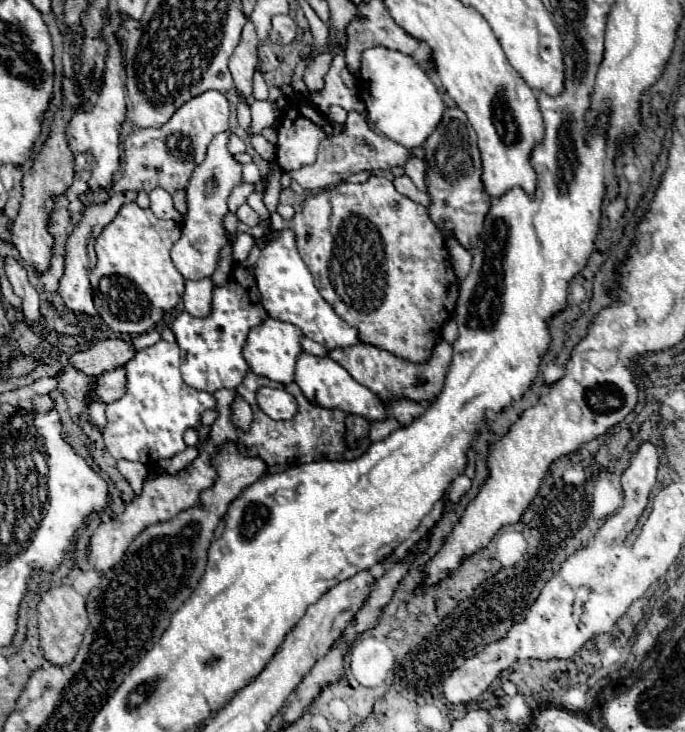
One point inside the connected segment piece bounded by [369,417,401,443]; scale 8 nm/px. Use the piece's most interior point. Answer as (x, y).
(381, 429)

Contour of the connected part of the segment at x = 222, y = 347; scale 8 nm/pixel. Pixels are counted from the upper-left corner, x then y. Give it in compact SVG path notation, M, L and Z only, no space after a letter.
M235 267L227 285L213 289L213 311L209 317L197 319L183 311L173 319L171 331L181 347L181 375L187 385L199 391L215 393L219 389L235 389L243 381L247 375L247 365L241 351L245 347L247 333L251 327L257 327L267 319L259 299L261 295L257 293L253 273Z

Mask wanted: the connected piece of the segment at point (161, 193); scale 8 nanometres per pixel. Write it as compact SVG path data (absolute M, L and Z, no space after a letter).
M155 189L149 193L149 197L151 197L151 209L159 219L173 219L179 223L185 221L185 215L181 215L173 207L173 197L165 189Z

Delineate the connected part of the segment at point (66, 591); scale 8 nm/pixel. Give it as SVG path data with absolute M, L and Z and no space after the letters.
M57 585L43 593L37 611L39 611L39 637L41 647L45 651L45 659L53 665L71 663L81 645L83 633L87 631L89 625L89 617L85 611L85 597L79 595L71 585Z

